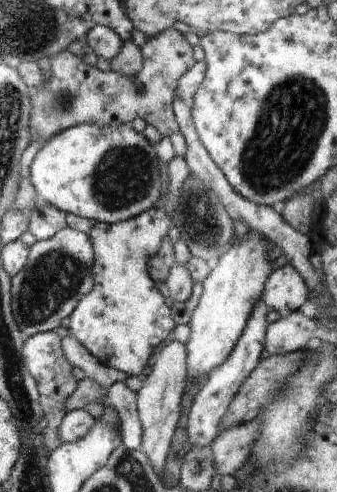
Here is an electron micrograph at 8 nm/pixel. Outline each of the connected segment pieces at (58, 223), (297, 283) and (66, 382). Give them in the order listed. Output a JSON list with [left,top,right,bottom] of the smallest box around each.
[[29,204,67,241],[261,263,309,317],[21,331,80,452]]

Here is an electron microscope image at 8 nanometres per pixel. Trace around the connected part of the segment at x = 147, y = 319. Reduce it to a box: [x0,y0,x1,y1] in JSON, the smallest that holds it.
[69,207,177,377]

